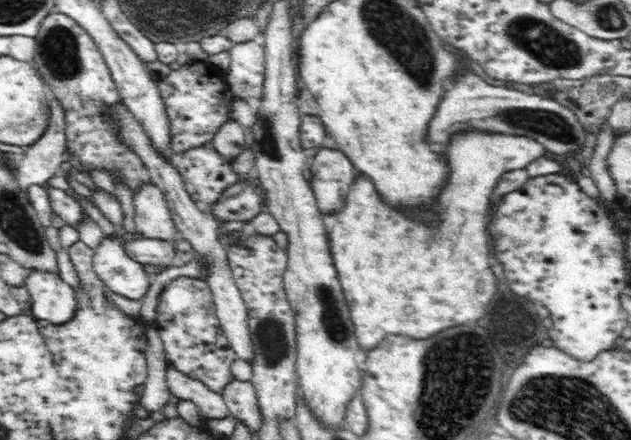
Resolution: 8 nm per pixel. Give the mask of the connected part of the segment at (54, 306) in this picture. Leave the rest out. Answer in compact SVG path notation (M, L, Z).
M31 270L25 280L25 287L31 296L28 307L36 320L66 324L78 310L75 290L64 283L58 274Z

